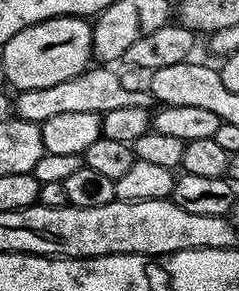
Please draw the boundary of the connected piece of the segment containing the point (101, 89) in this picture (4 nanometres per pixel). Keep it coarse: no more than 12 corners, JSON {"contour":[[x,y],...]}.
{"contour":[[109,65],[17,91],[16,118],[41,124],[63,113],[149,109]]}

